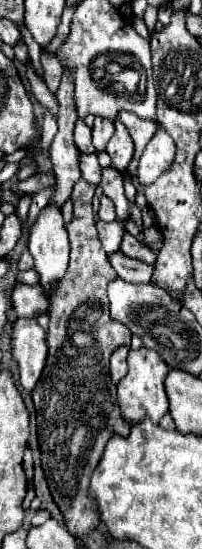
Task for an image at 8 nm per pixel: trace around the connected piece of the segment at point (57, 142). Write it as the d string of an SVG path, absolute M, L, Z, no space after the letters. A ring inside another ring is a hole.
M64 72L60 88L56 92L56 100L60 104L58 112L58 132L52 140L50 146L50 160L52 160L52 170L56 174L56 188L50 198L58 208L64 206L64 202L72 194L72 186L80 180L80 166L78 166L78 150L74 144L74 124L76 124L76 114L74 114L74 84L70 82L70 72Z

